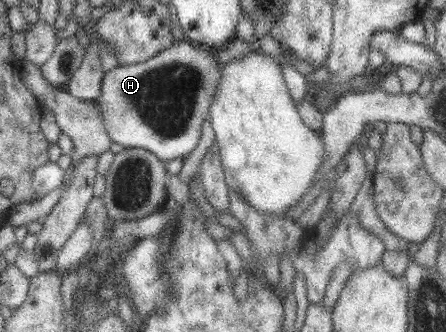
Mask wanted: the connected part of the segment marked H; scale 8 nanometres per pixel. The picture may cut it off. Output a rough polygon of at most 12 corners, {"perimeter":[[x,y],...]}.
{"perimeter":[[183,39],[104,72],[109,139],[163,163],[197,145],[222,65]]}

